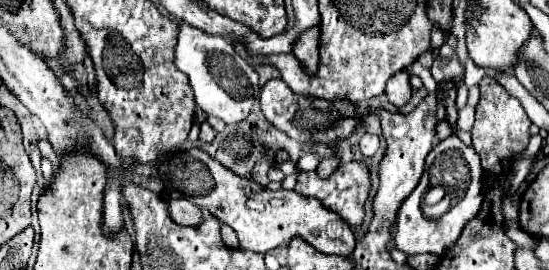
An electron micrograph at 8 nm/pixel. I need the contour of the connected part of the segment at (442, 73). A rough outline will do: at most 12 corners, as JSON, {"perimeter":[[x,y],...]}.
{"perimeter":[[443,44],[431,74],[437,82],[463,80],[463,66]]}

